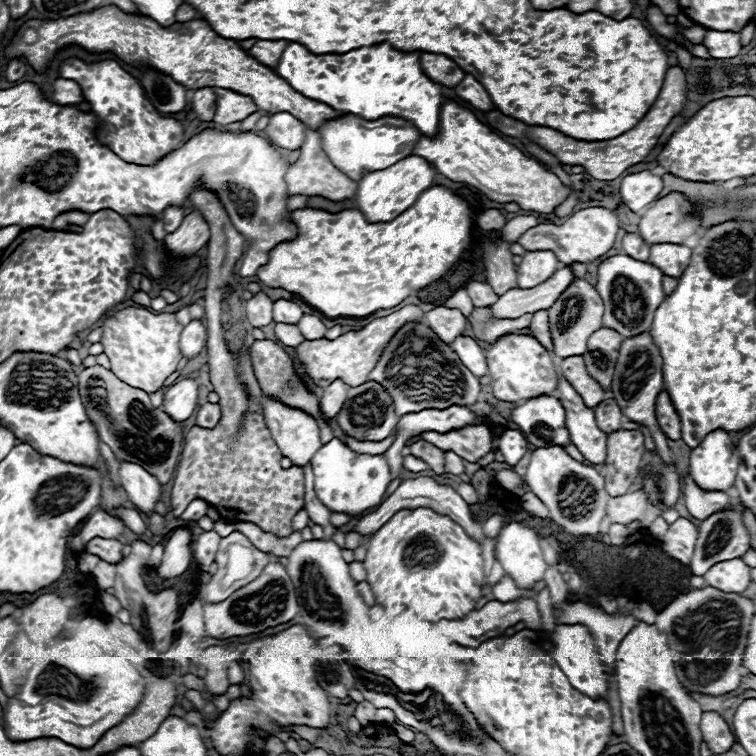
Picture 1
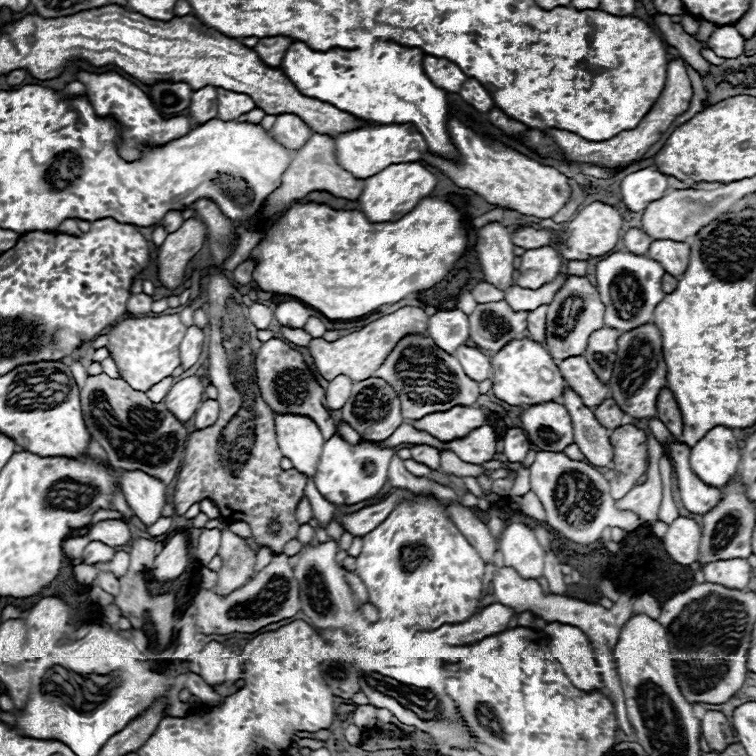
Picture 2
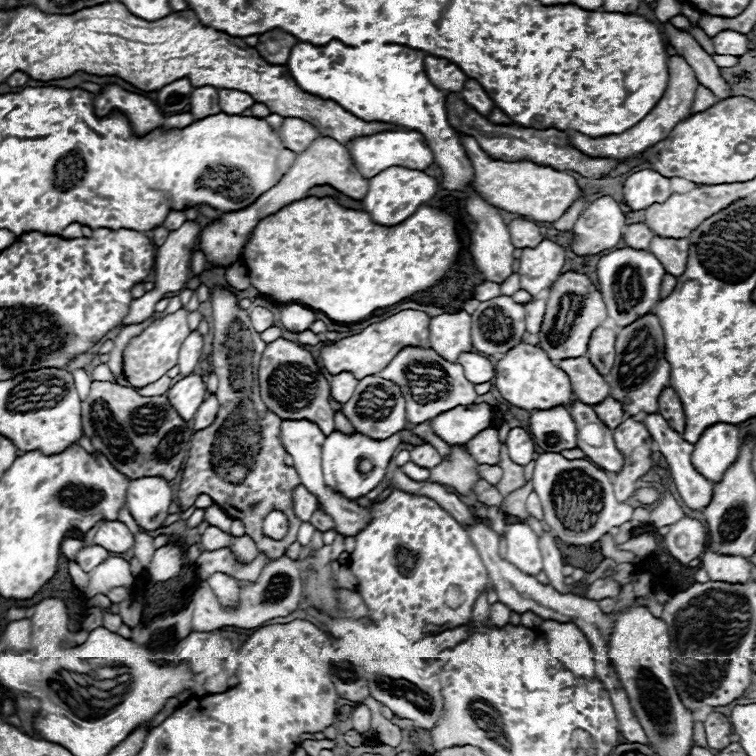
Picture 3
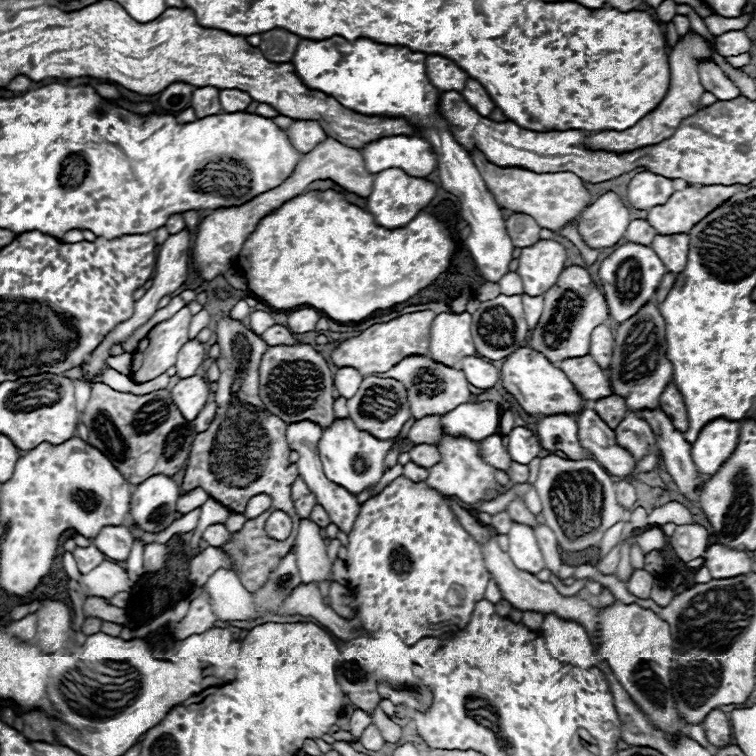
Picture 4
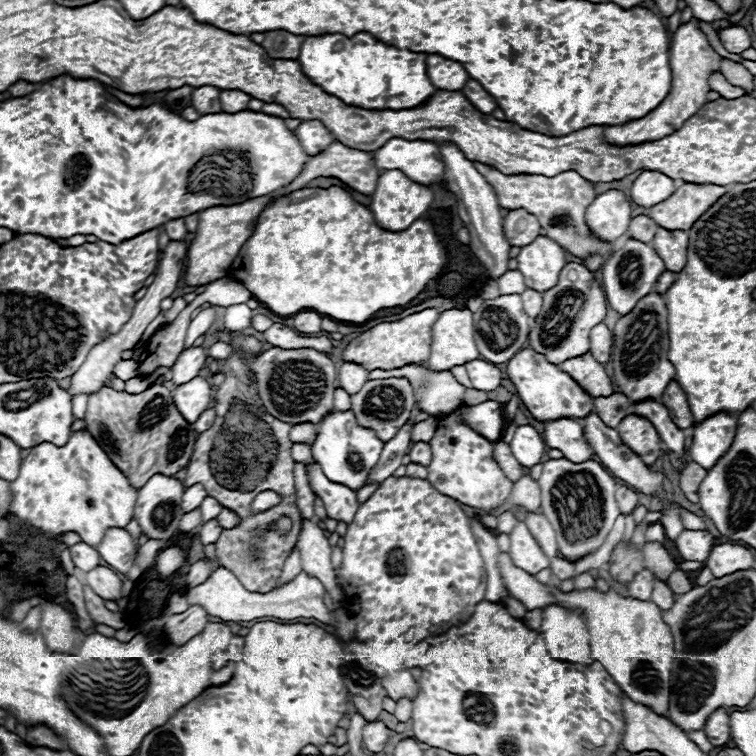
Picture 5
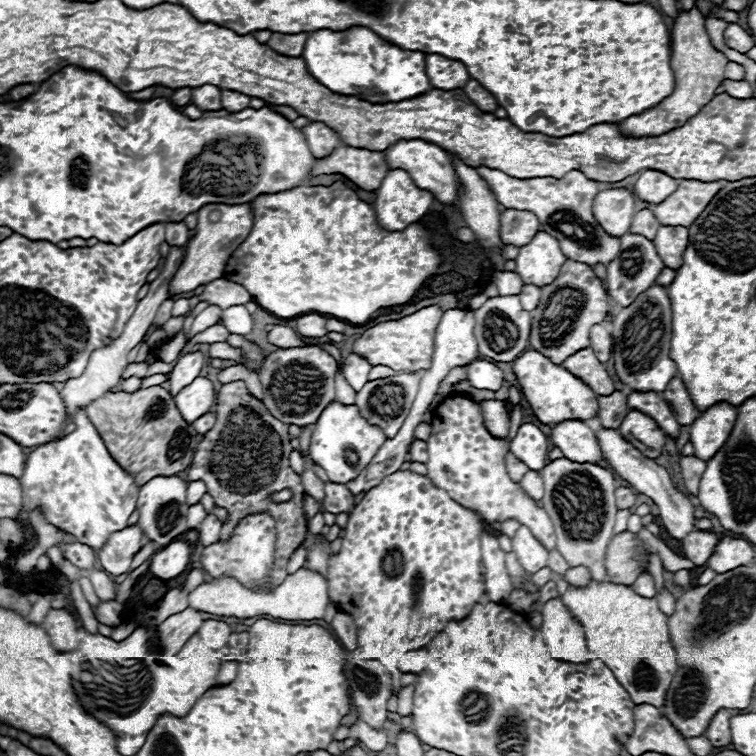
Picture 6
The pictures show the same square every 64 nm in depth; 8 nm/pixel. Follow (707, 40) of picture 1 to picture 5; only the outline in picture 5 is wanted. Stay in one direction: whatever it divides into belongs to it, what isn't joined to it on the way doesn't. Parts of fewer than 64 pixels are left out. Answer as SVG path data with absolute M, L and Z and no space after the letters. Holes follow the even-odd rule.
M730 26L720 32L720 42L730 54L742 54L752 46L750 34L742 26Z

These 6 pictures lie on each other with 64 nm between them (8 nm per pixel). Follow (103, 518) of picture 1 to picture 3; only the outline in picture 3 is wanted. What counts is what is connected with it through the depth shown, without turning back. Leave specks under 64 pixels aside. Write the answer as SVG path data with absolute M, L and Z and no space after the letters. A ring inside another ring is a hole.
M102 522L96 530L94 544L106 548L110 554L124 554L134 546L134 536L122 522Z

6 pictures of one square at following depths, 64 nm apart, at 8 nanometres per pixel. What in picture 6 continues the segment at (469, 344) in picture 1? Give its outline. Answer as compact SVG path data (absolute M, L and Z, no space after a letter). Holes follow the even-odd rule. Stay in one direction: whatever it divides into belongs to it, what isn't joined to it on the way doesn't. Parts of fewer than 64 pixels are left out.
M478 360L470 362L468 380L478 390L498 390L504 384L504 372L488 360Z

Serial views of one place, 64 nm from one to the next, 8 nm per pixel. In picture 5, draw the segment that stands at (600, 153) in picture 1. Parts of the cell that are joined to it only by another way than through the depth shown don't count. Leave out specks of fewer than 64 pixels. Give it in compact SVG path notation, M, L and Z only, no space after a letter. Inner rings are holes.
M692 18L686 24L680 24L678 30L672 34L672 42L670 42L670 68L672 68L672 90L670 90L670 94L650 114L646 114L638 120L630 120L626 124L608 128L606 138L612 144L624 146L624 144L658 140L658 138L664 138L664 136L672 134L674 130L678 130L690 116L694 116L708 102L708 98L706 98L708 92L710 92L708 78L714 72L720 72L722 60L724 58L714 52L706 34L700 30L698 18Z

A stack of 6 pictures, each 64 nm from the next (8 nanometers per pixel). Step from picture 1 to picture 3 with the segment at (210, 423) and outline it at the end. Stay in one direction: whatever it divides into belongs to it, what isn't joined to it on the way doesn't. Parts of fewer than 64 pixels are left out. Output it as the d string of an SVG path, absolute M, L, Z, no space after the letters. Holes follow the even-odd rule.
M210 396L210 398L198 408L198 412L196 412L196 416L194 416L194 430L204 430L204 428L208 428L208 426L214 422L216 414L218 414L218 400L216 400L216 396Z

